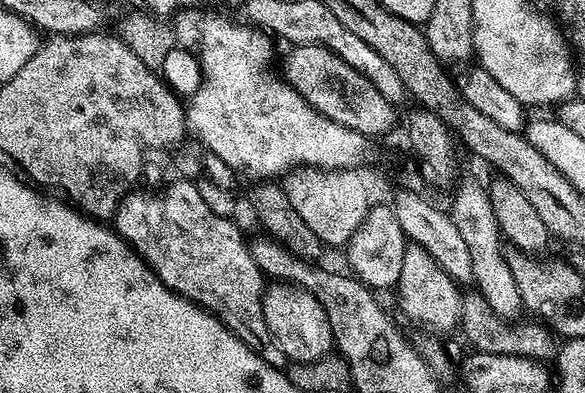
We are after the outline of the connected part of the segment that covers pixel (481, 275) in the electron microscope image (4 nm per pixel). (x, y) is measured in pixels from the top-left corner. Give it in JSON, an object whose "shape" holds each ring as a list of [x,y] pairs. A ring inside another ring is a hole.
{"shape":[[[464,180],[455,185],[456,193],[452,196],[450,215],[454,226],[458,226],[458,234],[462,234],[466,242],[466,250],[470,252],[472,280],[475,287],[490,302],[490,308],[499,316],[514,318],[522,310],[518,286],[514,286],[514,274],[510,274],[510,266],[504,257],[500,227],[494,218],[494,206],[490,206],[488,189],[476,180]]]}

